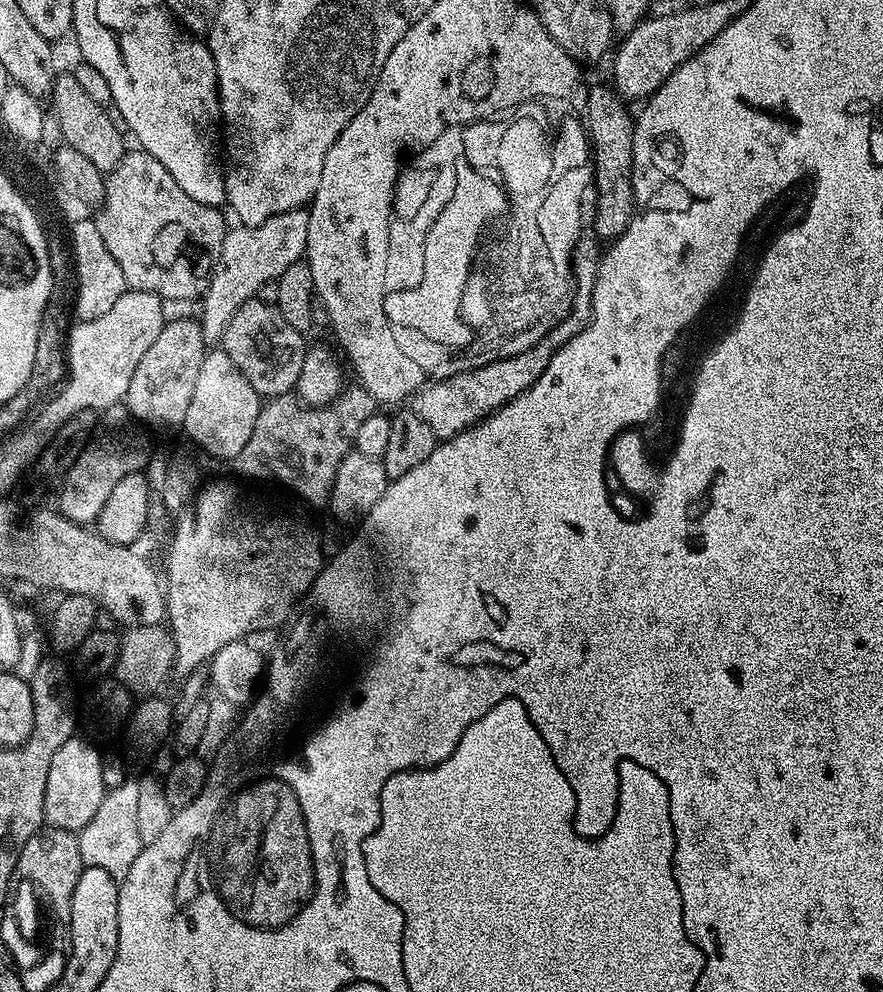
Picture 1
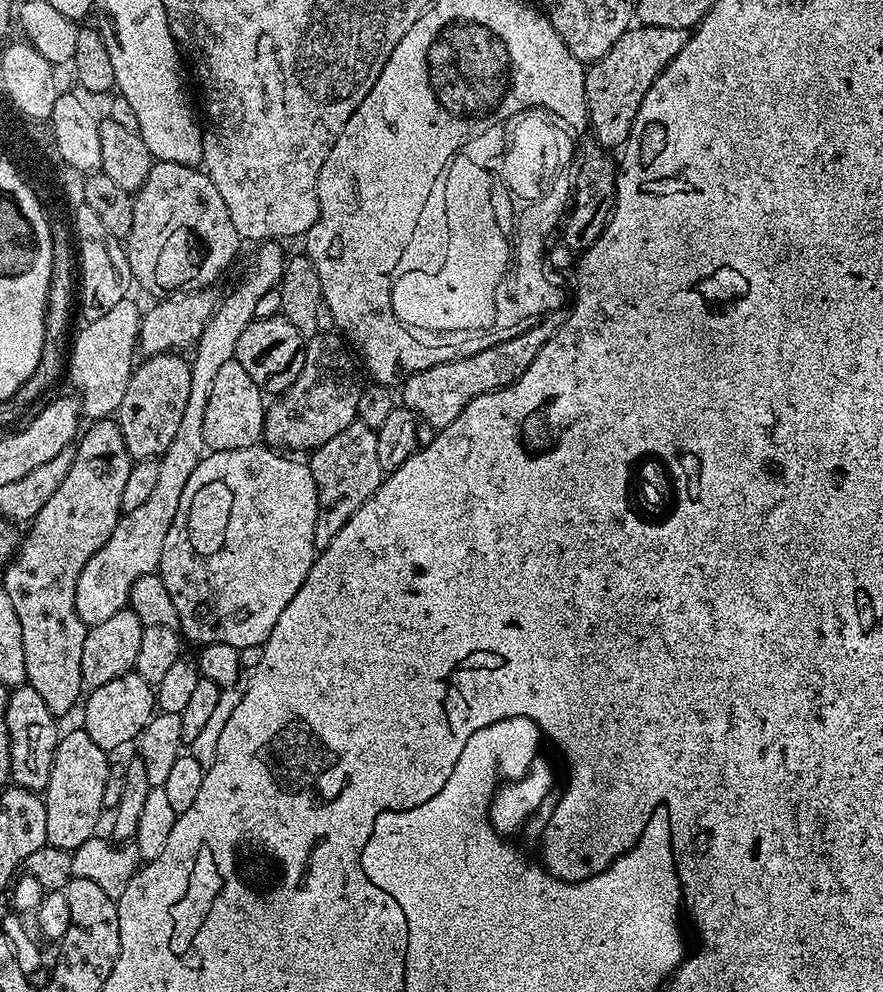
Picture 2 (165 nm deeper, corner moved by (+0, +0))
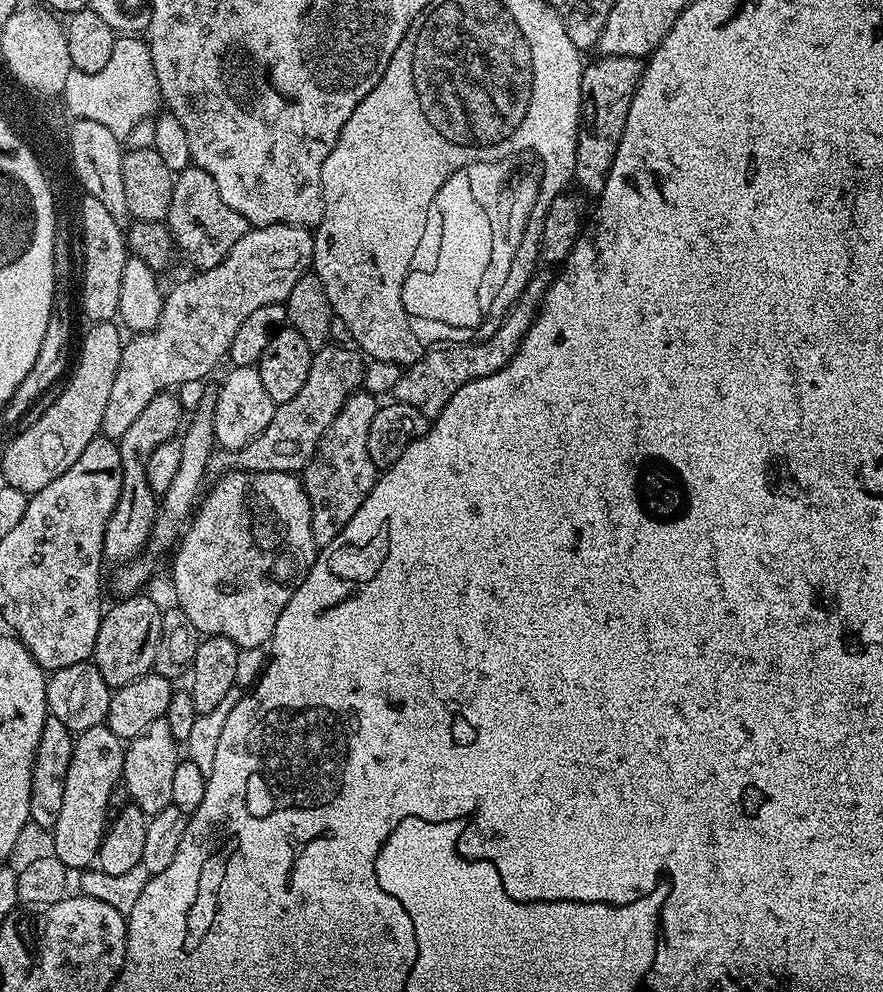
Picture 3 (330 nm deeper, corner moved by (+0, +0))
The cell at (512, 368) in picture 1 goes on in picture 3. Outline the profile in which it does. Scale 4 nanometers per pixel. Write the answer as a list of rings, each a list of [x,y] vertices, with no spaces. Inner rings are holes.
[[[532,272],[527,277],[520,295],[515,297],[507,319],[500,323],[498,330],[490,338],[470,344],[449,343],[448,348],[429,347],[418,362],[404,368],[402,378],[398,378],[395,399],[406,406],[414,406],[414,410],[418,410],[424,416],[435,418],[438,414],[442,414],[446,402],[450,402],[450,398],[454,398],[454,394],[458,394],[462,386],[502,370],[514,358],[530,326],[540,315],[540,305],[544,303],[544,294],[553,279],[553,273]]]

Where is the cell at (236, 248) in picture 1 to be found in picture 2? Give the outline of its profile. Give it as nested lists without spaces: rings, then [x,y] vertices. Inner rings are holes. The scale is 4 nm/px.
[[[265,240],[255,245],[256,253],[244,272],[244,277],[228,292],[228,297],[221,299],[216,305],[216,311],[206,322],[202,334],[196,339],[194,351],[190,356],[190,396],[187,399],[186,410],[183,411],[182,422],[174,433],[174,440],[159,457],[158,479],[154,481],[154,491],[150,499],[138,510],[123,513],[120,521],[114,526],[114,534],[86,562],[82,574],[78,574],[78,584],[74,590],[74,606],[78,618],[89,626],[98,622],[106,622],[118,610],[129,607],[128,596],[132,592],[134,582],[143,576],[151,576],[160,567],[162,558],[162,542],[166,542],[166,533],[170,530],[170,522],[174,522],[174,514],[178,514],[178,502],[182,499],[182,490],[194,474],[194,466],[204,459],[206,449],[202,438],[202,418],[206,414],[206,398],[210,396],[210,386],[218,369],[226,366],[226,362],[234,359],[238,338],[242,330],[254,318],[254,305],[258,298],[266,294],[266,290],[277,287],[280,275],[284,272],[286,251],[283,243],[276,240]]]

